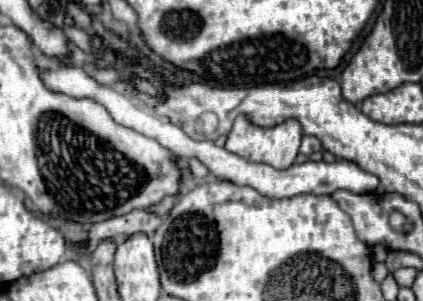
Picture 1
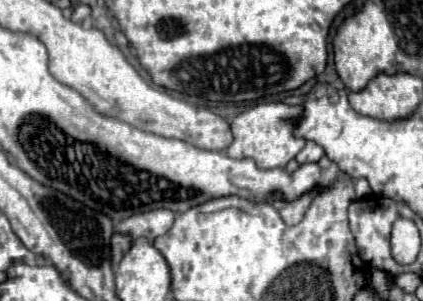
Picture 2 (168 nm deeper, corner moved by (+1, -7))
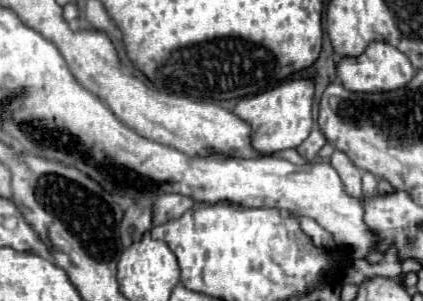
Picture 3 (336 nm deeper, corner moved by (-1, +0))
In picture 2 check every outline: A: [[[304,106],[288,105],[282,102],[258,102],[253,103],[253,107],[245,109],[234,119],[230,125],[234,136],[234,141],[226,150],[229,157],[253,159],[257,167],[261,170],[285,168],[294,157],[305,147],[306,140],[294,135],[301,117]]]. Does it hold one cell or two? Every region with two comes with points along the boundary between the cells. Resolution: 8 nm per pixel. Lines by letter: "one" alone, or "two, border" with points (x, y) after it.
A: one

